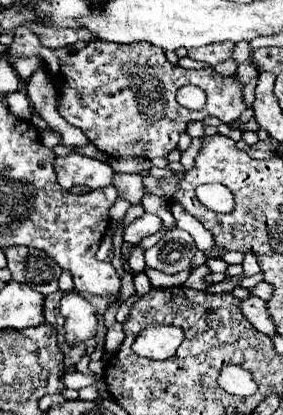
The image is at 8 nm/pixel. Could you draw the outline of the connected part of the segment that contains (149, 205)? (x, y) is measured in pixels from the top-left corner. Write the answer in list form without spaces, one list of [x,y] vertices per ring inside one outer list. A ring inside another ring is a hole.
[[[147,192],[147,194],[143,196],[143,202],[141,202],[141,204],[143,204],[145,212],[153,212],[153,214],[157,214],[157,216],[163,220],[165,226],[177,226],[175,218],[171,216],[171,206],[169,206],[167,200],[163,200],[163,198],[159,198],[159,196]]]

